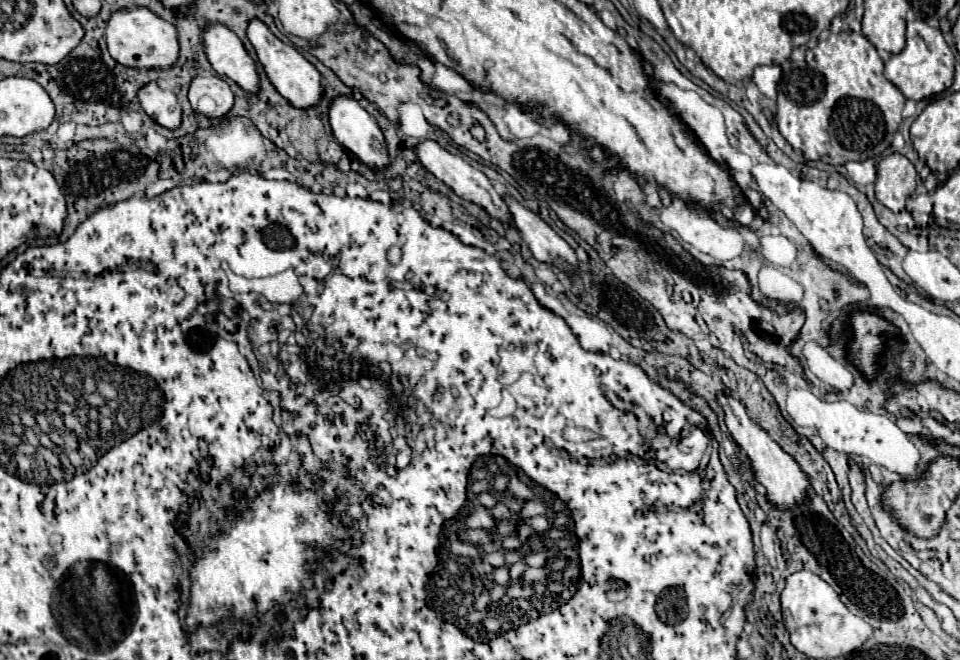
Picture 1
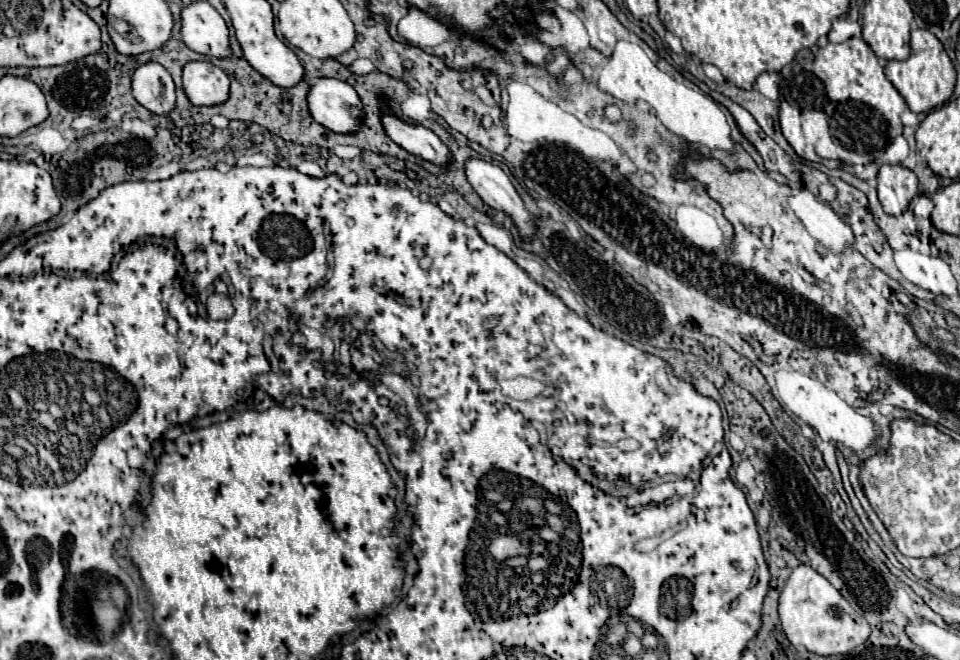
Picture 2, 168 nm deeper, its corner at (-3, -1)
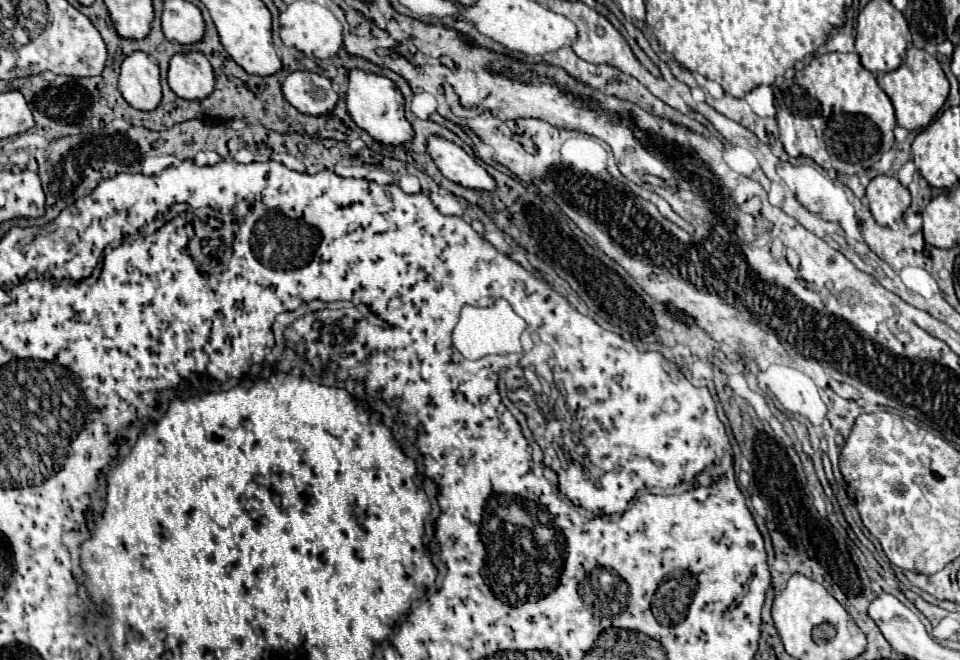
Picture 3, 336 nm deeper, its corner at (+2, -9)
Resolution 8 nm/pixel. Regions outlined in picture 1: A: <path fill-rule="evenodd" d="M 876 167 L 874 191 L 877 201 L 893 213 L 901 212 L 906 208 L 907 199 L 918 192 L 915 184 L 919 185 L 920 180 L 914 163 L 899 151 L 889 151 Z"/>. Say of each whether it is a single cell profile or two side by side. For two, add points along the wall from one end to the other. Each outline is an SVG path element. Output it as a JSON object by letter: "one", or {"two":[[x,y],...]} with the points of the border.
{"A":"one"}

